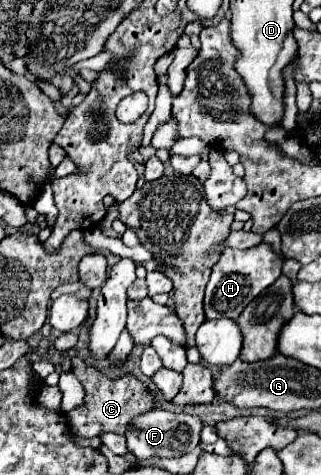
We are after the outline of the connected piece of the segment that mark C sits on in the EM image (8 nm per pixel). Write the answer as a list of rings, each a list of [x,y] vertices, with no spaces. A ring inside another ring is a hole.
[[[72,357],[72,373],[76,375],[76,379],[82,383],[86,391],[84,403],[68,413],[68,423],[70,423],[72,433],[78,433],[82,437],[96,437],[104,431],[126,435],[128,423],[136,419],[136,415],[156,409],[154,395],[132,373],[126,373],[118,379],[110,379],[100,369],[92,369],[90,365],[86,365],[86,361],[80,357]]]

